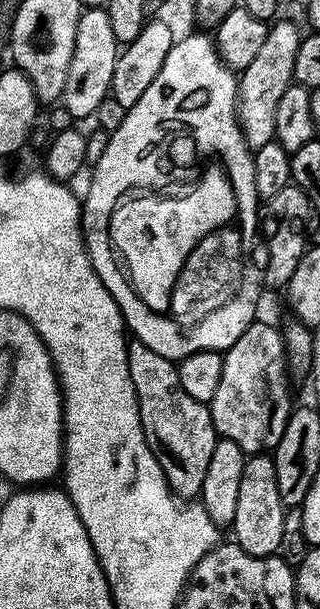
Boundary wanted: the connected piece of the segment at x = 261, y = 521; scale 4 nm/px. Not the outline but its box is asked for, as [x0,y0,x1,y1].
[230,454,285,556]

